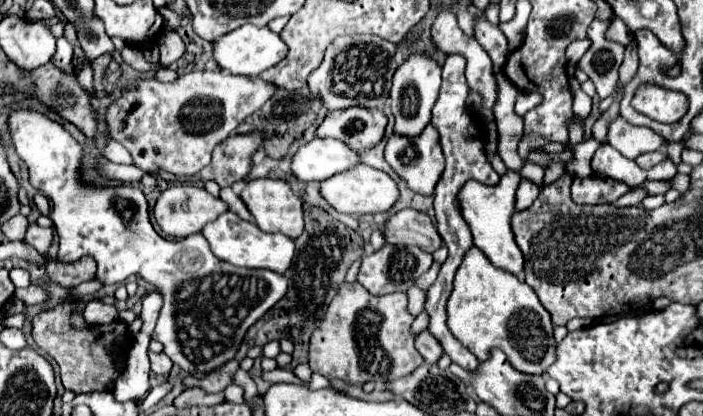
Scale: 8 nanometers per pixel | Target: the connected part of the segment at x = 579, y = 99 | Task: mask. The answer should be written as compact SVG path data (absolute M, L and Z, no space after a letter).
M574 76L570 78L570 88L573 95L573 111L584 120L591 112L592 99L582 91L580 82Z

